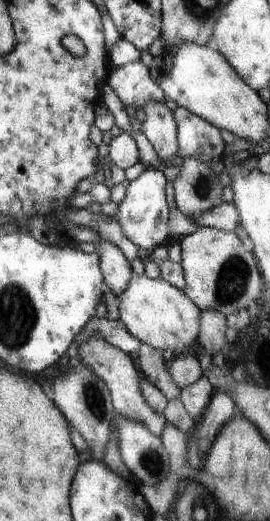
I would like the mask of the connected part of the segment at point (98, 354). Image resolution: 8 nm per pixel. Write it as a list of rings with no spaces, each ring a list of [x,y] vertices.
[[[92,334],[92,338],[78,346],[78,354],[81,358],[81,365],[95,373],[109,389],[112,396],[114,410],[124,414],[127,418],[143,423],[151,433],[160,437],[165,428],[166,419],[164,415],[156,414],[145,402],[139,388],[138,370],[135,368],[134,361],[122,350],[106,343],[97,334]]]

